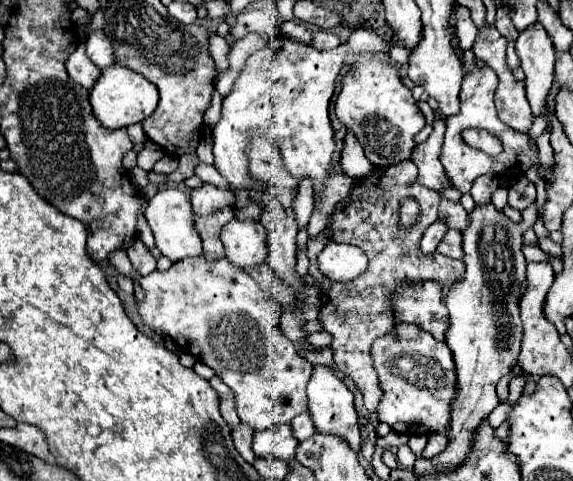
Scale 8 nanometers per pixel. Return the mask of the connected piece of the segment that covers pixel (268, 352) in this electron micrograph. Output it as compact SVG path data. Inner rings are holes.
M188 257L174 263L168 271L154 271L140 277L144 299L136 303L140 317L148 327L174 339L180 351L188 351L198 361L206 363L216 375L236 393L236 411L240 421L254 431L268 429L278 423L290 423L302 411L308 411L306 385L312 373L312 365L298 357L292 341L280 333L280 307L272 301L258 283L242 269L234 269L226 259L208 261L208 257Z

